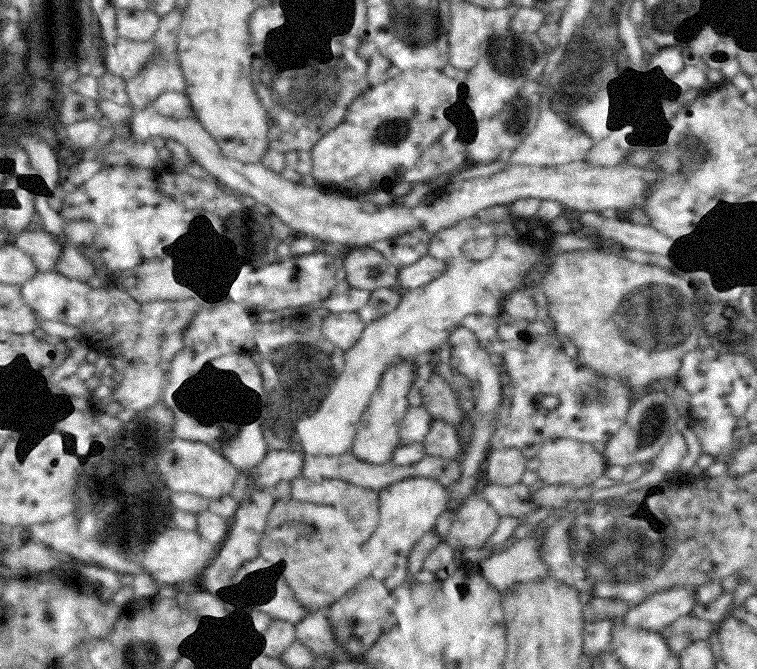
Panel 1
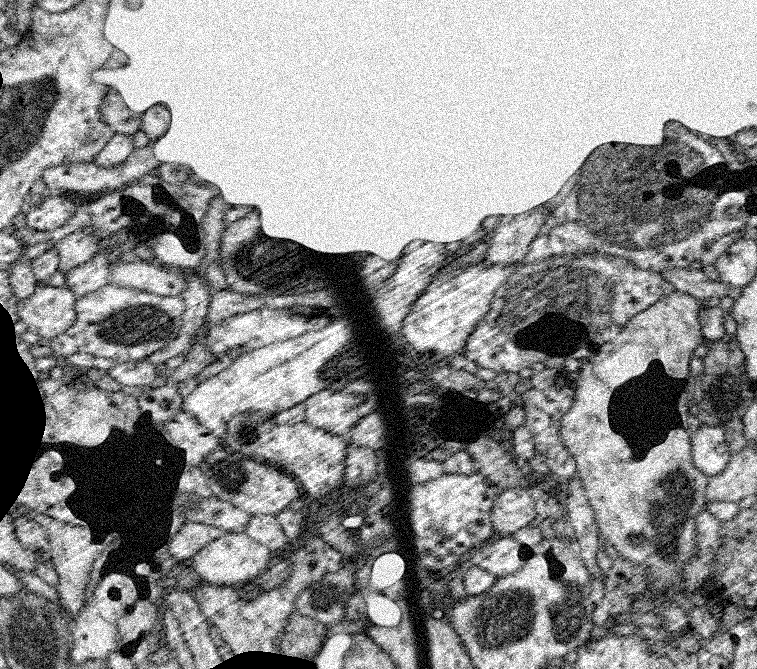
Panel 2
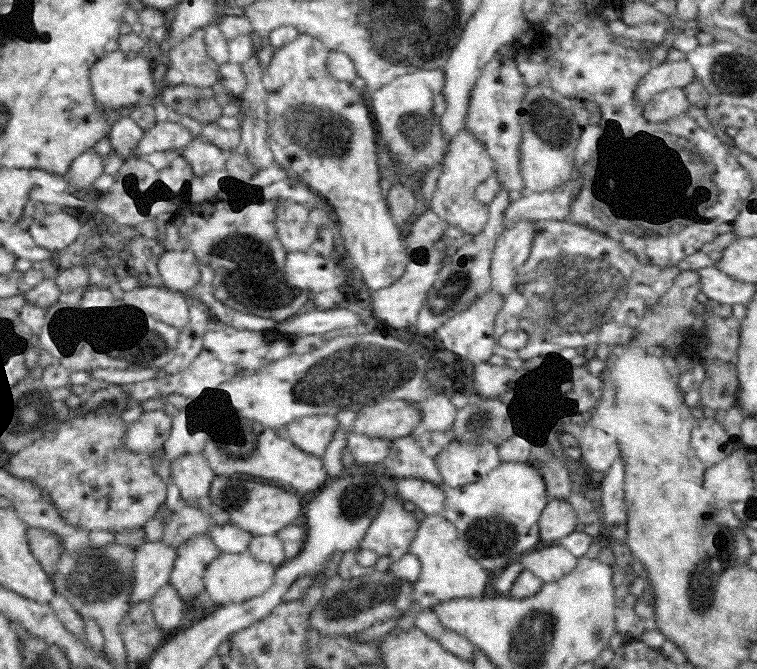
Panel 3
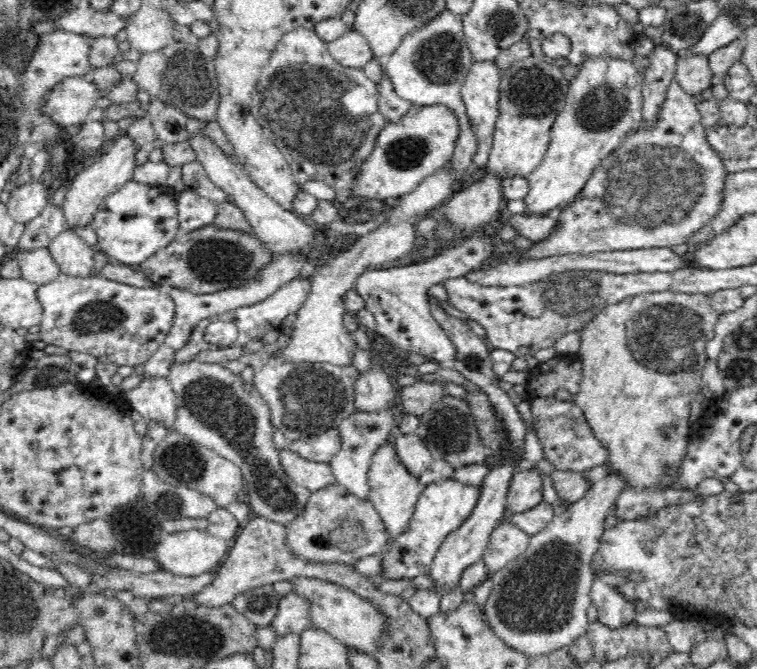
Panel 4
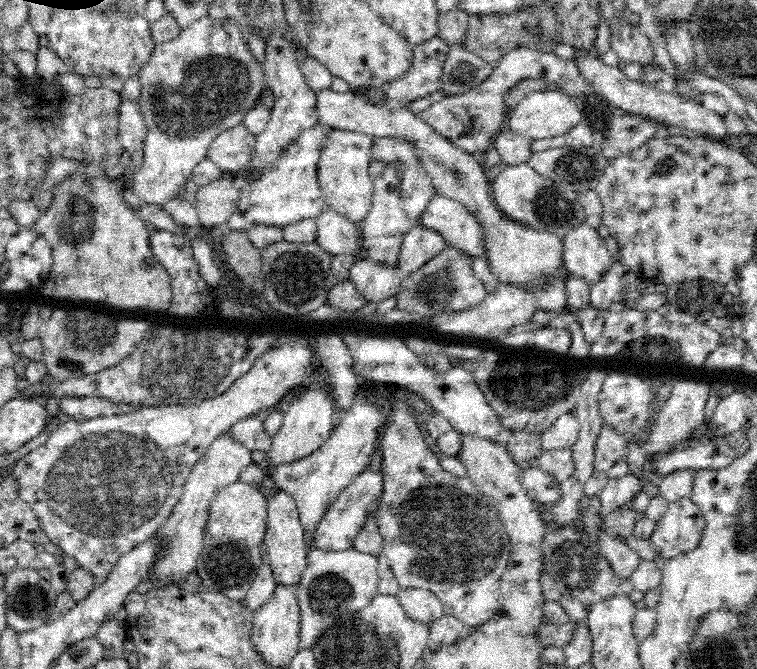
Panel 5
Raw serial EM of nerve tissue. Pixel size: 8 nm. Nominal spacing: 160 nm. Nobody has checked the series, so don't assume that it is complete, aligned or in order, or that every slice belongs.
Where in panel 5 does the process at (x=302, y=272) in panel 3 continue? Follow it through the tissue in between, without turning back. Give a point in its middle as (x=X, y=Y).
(x=374, y=351)

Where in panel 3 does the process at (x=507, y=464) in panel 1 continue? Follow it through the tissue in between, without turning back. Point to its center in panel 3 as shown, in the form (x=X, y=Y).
(x=558, y=521)

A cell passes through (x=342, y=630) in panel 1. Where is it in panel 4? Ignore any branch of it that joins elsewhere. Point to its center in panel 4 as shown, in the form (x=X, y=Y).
(x=443, y=507)

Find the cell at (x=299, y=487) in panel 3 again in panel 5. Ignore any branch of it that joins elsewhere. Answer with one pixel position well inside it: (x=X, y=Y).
(x=459, y=228)

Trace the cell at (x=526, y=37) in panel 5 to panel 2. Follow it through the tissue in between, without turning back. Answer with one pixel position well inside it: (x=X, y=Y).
(x=304, y=638)

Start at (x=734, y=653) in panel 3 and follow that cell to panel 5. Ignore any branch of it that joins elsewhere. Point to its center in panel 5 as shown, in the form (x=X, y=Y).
(x=109, y=296)

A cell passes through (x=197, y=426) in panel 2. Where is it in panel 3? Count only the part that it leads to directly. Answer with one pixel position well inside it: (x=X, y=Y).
(x=192, y=475)

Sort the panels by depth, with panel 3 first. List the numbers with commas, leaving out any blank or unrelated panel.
3, 2, 5, 4, 1

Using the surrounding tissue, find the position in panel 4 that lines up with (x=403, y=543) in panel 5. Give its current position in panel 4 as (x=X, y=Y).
(x=365, y=116)

